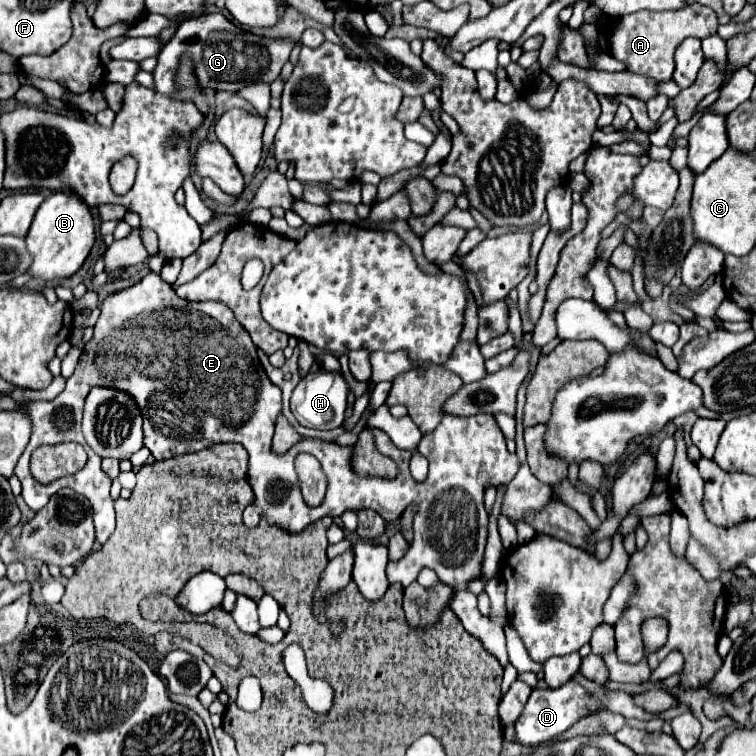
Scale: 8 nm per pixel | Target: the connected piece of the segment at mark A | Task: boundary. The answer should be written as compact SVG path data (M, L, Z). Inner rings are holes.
M691 4L683 10L675 10L675 12L653 12L653 10L639 10L621 18L611 18L611 22L607 22L601 32L607 38L607 46L609 46L609 54L623 62L627 66L627 70L631 72L657 72L657 80L659 82L667 82L673 76L675 63L674 54L677 46L681 44L681 40L695 36L695 38L705 38L705 36L713 36L717 34L719 22L717 22L717 14L703 6L703 4Z

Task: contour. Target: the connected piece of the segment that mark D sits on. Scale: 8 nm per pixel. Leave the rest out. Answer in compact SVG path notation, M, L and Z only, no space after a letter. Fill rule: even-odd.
M575 682L563 684L555 690L535 688L531 692L521 716L517 718L517 724L515 724L517 742L521 746L537 746L541 742L551 742L551 740L559 738L567 728L571 728L581 716L585 716L589 712L597 712L597 710L601 710L601 704L595 698L591 698L583 686L579 686Z

